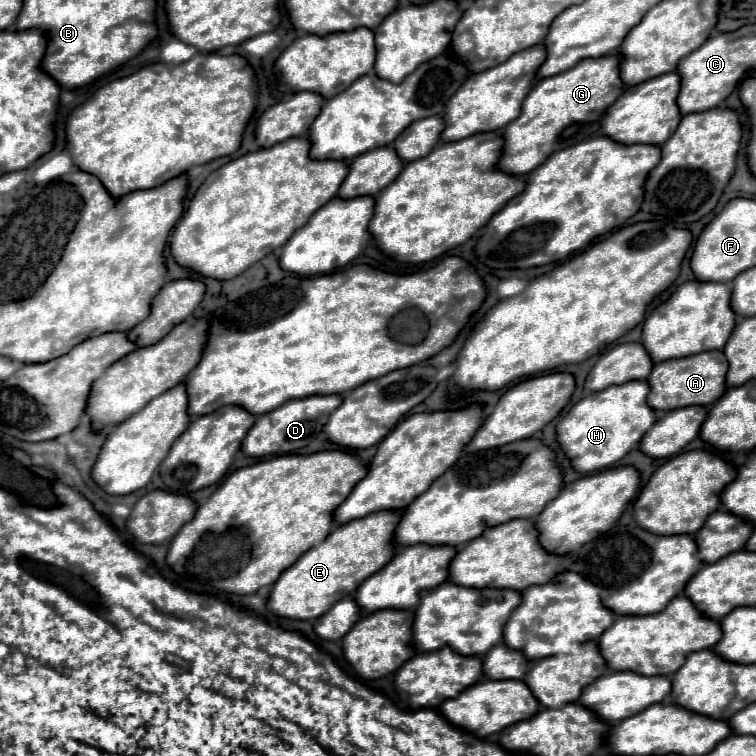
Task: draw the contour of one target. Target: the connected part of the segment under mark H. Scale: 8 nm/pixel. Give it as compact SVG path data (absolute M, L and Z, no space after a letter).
M626 381L580 399L558 423L558 441L580 473L602 471L618 463L628 451L638 447L640 439L654 427L656 411L648 407L648 381Z

